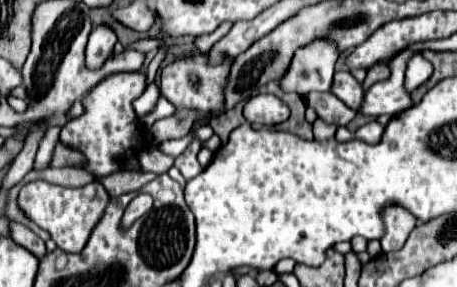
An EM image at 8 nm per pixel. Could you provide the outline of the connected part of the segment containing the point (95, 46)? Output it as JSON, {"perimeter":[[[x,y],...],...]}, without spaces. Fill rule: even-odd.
{"perimeter":[[[106,26],[94,28],[88,40],[88,46],[86,46],[86,66],[90,70],[102,68],[104,62],[114,52],[114,44],[116,44],[116,34],[110,28]]]}

